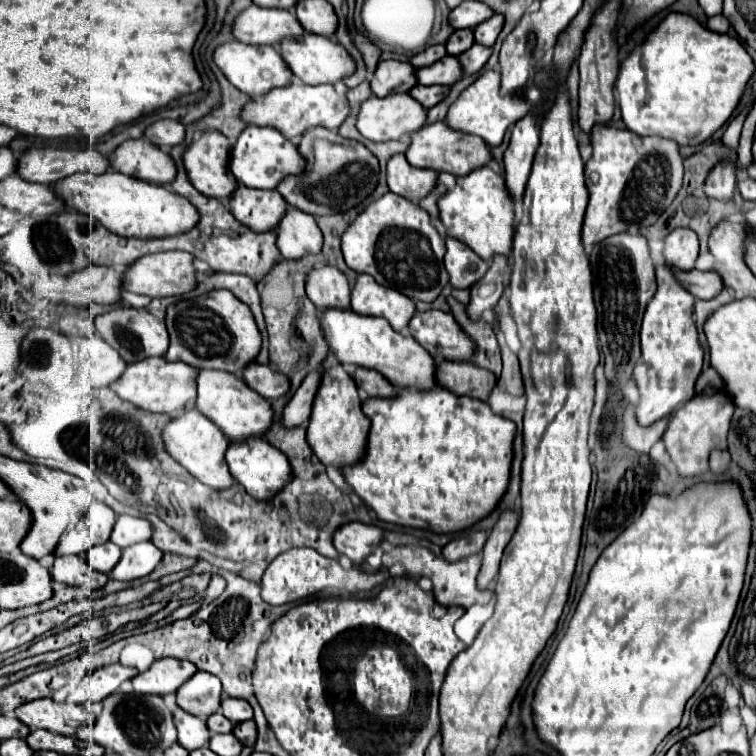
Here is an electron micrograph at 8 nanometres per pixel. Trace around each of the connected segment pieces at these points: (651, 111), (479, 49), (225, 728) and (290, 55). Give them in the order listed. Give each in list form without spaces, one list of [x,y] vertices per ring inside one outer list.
[[[671,12],[659,28],[649,34],[645,44],[633,50],[621,64],[615,84],[619,90],[623,122],[639,136],[663,136],[675,140],[679,146],[703,144],[733,116],[753,72],[755,62],[737,38],[713,32],[687,14]]]
[[[473,44],[473,48],[463,52],[459,56],[459,60],[461,60],[465,74],[477,74],[487,64],[491,52],[493,52],[493,48],[483,48],[481,44]]]
[[[215,712],[207,718],[207,726],[211,732],[221,732],[221,734],[229,734],[233,730],[233,724],[221,714],[221,712]]]
[[[305,34],[301,40],[285,40],[281,44],[281,54],[283,54],[285,62],[289,64],[291,72],[303,84],[311,84],[311,86],[341,82],[343,78],[351,76],[357,70],[357,62],[339,42],[333,42],[333,40],[329,40],[325,36],[317,36],[317,34]]]

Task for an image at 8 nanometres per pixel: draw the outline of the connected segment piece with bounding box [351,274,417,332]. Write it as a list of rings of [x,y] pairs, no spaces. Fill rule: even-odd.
[[[359,274],[351,292],[351,310],[361,316],[383,316],[401,332],[407,328],[411,316],[417,312],[415,302],[401,292],[379,286],[371,276]]]

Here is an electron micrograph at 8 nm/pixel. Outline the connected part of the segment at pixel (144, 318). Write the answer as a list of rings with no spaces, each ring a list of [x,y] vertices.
[[[115,306],[107,314],[97,316],[95,324],[97,324],[97,332],[101,334],[101,338],[109,346],[113,346],[127,362],[137,362],[149,356],[165,356],[169,348],[169,334],[167,334],[165,324],[155,320],[147,310]]]

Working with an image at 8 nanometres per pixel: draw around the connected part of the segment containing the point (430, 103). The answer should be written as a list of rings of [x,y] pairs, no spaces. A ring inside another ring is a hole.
[[[417,84],[415,88],[411,88],[409,94],[415,96],[415,100],[421,102],[425,108],[433,108],[449,94],[449,90],[451,88],[447,88],[447,86],[421,86],[421,84]]]

